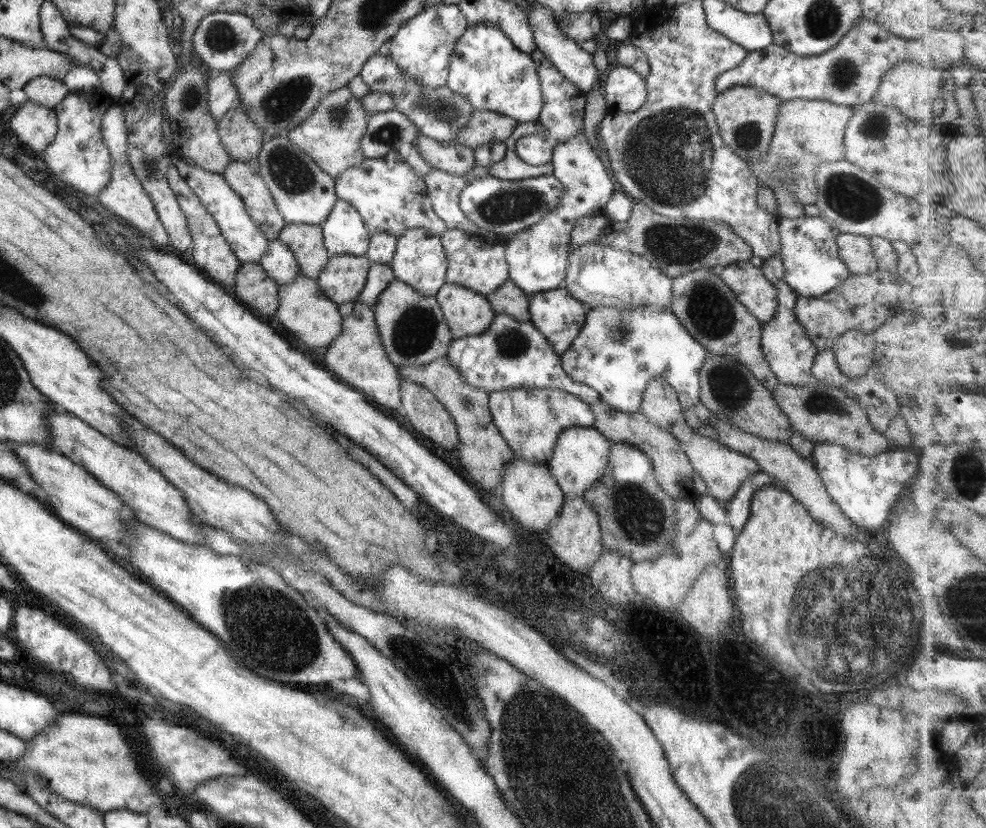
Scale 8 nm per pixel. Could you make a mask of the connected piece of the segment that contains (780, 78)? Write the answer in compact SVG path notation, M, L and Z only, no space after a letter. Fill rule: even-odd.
M860 18L860 20L856 20L856 25L850 30L849 33L846 33L843 37L842 40L834 46L834 48L831 48L830 50L827 50L826 52L823 52L821 55L816 55L816 56L800 56L800 55L795 55L793 52L790 52L786 48L782 48L782 45L777 45L777 44L769 44L766 48L763 49L758 49L755 51L748 51L746 58L739 64L738 67L736 68L731 68L729 71L720 73L717 76L717 79L715 80L715 89L721 93L723 90L732 88L732 87L737 87L738 85L740 86L745 86L745 87L754 87L762 90L769 92L772 94L772 96L777 96L782 102L787 101L787 100L794 100L796 98L798 99L806 99L806 100L821 100L821 101L828 101L834 104L839 104L839 105L846 105L846 106L851 106L854 107L856 105L862 105L866 104L867 102L872 101L875 98L875 94L877 93L877 90L880 88L880 79L882 78L882 74L884 73L885 70L890 69L892 65L898 64L900 61L906 61L906 60L913 60L914 64L920 64L920 65L935 65L939 66L942 69L953 69L956 64L960 66L960 64L963 64L966 56L966 38L964 36L959 36L959 35L954 35L954 32L952 31L938 31L935 33L934 36L932 36L932 33L928 32L926 33L926 36L921 36L919 39L902 39L899 38L899 36L894 36L890 35L889 32L886 32L885 29L880 28L880 26L876 25L874 22L870 22L866 20L866 18Z

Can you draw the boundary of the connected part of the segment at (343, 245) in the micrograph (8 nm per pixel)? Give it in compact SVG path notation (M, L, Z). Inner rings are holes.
M338 199L321 228L329 258L337 255L367 255L370 233L360 213L349 202Z

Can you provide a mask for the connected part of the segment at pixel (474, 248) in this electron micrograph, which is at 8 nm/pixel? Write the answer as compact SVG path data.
M447 230L441 235L442 247L448 258L445 282L456 284L488 297L498 291L509 280L509 267L506 263L506 246L501 239L482 237L462 230Z

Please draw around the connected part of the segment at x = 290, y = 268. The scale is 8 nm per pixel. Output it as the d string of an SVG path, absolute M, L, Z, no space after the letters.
M277 239L268 240L268 249L260 260L260 265L279 287L290 285L290 282L294 282L300 273L298 262L292 255L292 251Z

